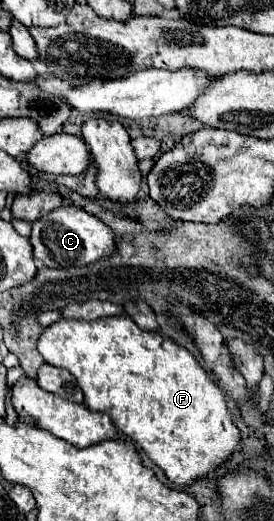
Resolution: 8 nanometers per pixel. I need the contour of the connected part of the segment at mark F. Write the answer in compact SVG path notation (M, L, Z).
M110 316L92 322L80 318L60 318L42 330L38 338L38 352L46 364L66 368L84 392L84 404L90 410L108 414L118 430L130 436L174 484L192 484L194 480L204 478L240 444L240 432L226 408L224 394L208 378L196 358L170 338L162 338L158 332L140 330L130 316Z

